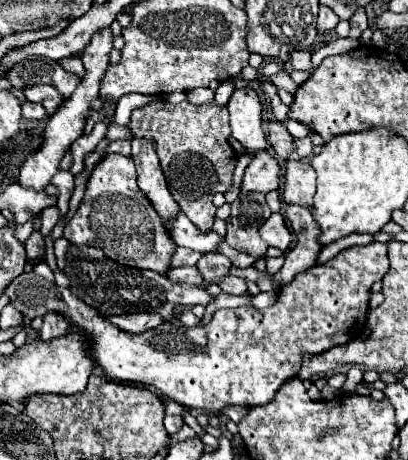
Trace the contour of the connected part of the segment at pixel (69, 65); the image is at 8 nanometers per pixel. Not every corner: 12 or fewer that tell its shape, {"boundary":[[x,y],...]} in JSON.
{"boundary":[[79,56],[63,58],[59,64],[75,74],[83,76],[85,68]]}

